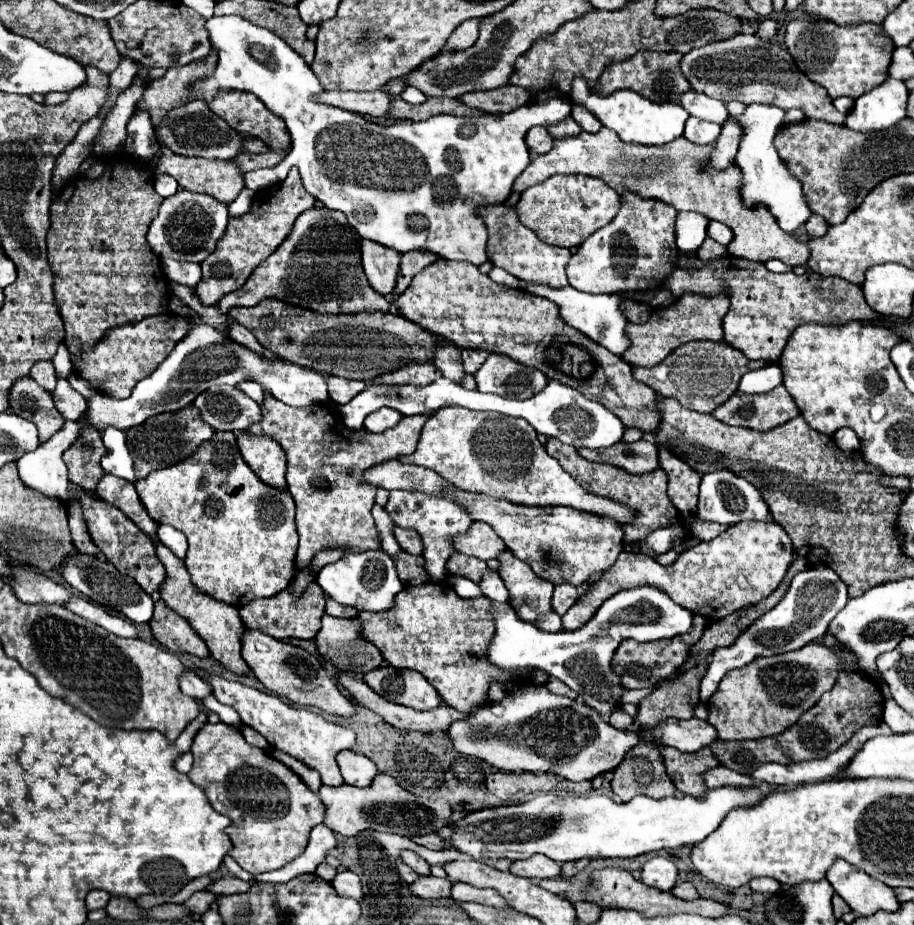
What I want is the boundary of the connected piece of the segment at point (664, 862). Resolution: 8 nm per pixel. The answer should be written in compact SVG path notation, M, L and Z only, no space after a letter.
M652 858L644 864L642 868L642 882L646 886L652 886L652 888L658 888L662 892L670 892L674 888L678 880L678 870L676 870L676 864L668 858Z

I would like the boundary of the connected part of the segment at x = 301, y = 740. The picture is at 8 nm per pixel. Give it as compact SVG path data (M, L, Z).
M210 676L210 684L216 692L216 698L222 704L228 704L232 708L236 708L236 712L240 714L242 722L254 730L258 730L270 746L276 746L278 750L298 758L300 762L308 764L310 768L318 770L322 776L322 782L328 786L340 786L344 780L340 776L340 770L336 768L336 752L340 750L348 750L354 746L356 734L350 728L326 722L322 716L308 712L304 708L292 708L286 702L282 702L278 696L274 694L264 694L256 688L244 686L240 682L228 682L224 678L218 676Z

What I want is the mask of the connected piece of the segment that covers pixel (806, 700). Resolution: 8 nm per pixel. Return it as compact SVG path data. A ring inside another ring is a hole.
M810 642L800 650L772 658L756 658L748 666L724 676L708 702L708 722L718 730L720 740L756 740L776 736L796 724L798 718L836 684L840 670L858 672L856 662L856 656L846 646L838 644L838 648L830 648L822 642ZM780 698L792 698L792 706L782 704Z

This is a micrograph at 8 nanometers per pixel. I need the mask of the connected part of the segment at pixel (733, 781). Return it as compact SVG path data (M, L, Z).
M716 766L712 770L708 770L704 774L704 780L706 780L706 786L708 788L722 788L722 786L736 786L736 788L750 788L754 786L756 782L746 776L746 774L738 774L726 766Z

